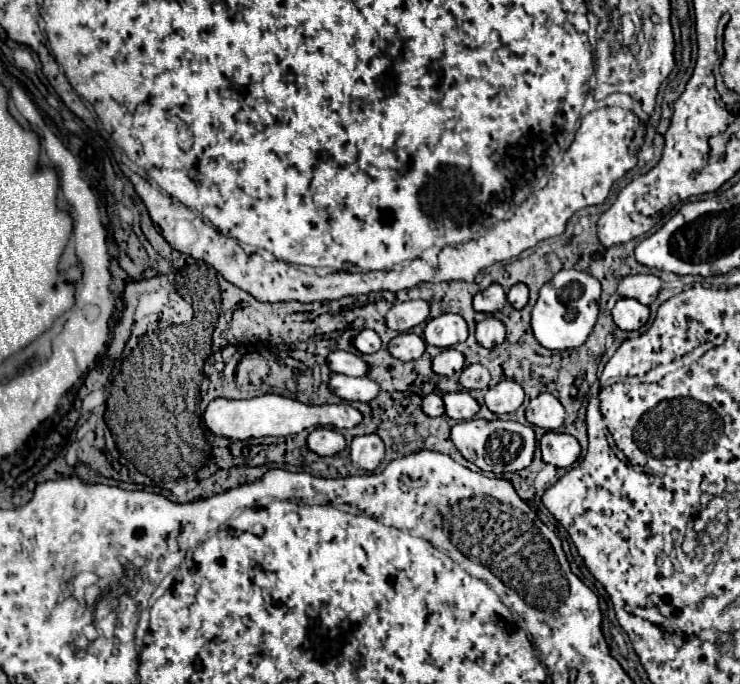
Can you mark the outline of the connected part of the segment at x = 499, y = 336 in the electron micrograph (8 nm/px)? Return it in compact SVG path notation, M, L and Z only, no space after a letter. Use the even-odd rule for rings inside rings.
M486 317L484 321L480 321L476 325L476 339L482 347L486 349L492 349L496 345L500 345L506 337L506 327L502 321L498 321L496 317Z

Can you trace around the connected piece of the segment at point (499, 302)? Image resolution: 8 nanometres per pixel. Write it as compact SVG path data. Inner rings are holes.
M492 283L488 289L474 295L474 309L480 313L496 313L506 303L506 291L502 285Z

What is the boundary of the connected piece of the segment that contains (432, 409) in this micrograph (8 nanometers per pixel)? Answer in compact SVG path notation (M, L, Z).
M432 393L432 395L424 397L424 401L422 401L422 409L424 409L424 413L430 415L430 417L444 415L444 401L442 401L440 395L434 395L434 393Z

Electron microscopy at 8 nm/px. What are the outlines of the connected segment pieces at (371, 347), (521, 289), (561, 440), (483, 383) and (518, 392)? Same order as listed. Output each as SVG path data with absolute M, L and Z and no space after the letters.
M364 329L364 331L358 333L354 345L356 345L356 349L358 349L360 353L370 355L370 353L376 353L376 351L380 349L380 337L378 337L378 333L372 331L372 329Z
M516 283L510 291L508 291L508 301L512 303L514 309L522 309L528 303L528 287L524 283Z
M548 431L540 439L540 449L542 459L554 467L570 467L580 455L580 445L570 433Z
M470 365L470 367L466 367L464 371L462 371L462 375L460 375L460 385L464 387L464 389L486 389L488 385L490 385L490 373L488 373L488 369L486 367L482 367L482 365Z
M502 381L488 389L486 393L486 405L492 413L512 413L516 411L524 401L524 391L516 381Z

